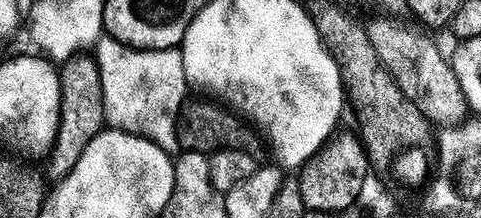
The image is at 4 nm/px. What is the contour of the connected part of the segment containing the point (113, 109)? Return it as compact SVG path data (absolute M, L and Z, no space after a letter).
M105 35L95 46L96 60L100 67L103 79L105 116L110 118L117 114L113 125L123 132L139 132L139 127L152 129L160 127L161 135L168 139L175 135L176 119L179 117L182 107L188 95L188 75L186 63L190 57L182 49L142 51L126 46L118 40L117 36Z

